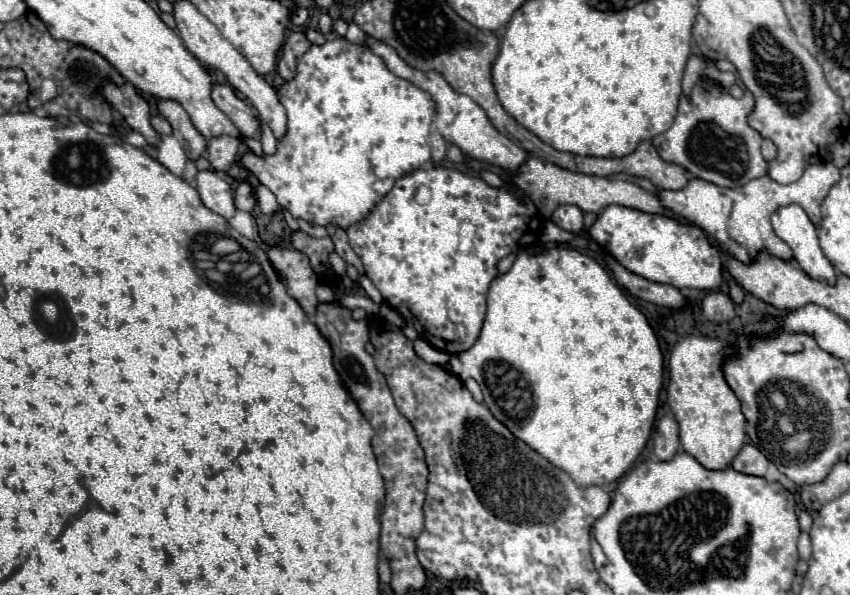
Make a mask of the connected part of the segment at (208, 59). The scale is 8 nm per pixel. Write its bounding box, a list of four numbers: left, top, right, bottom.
[174,2,286,138]

